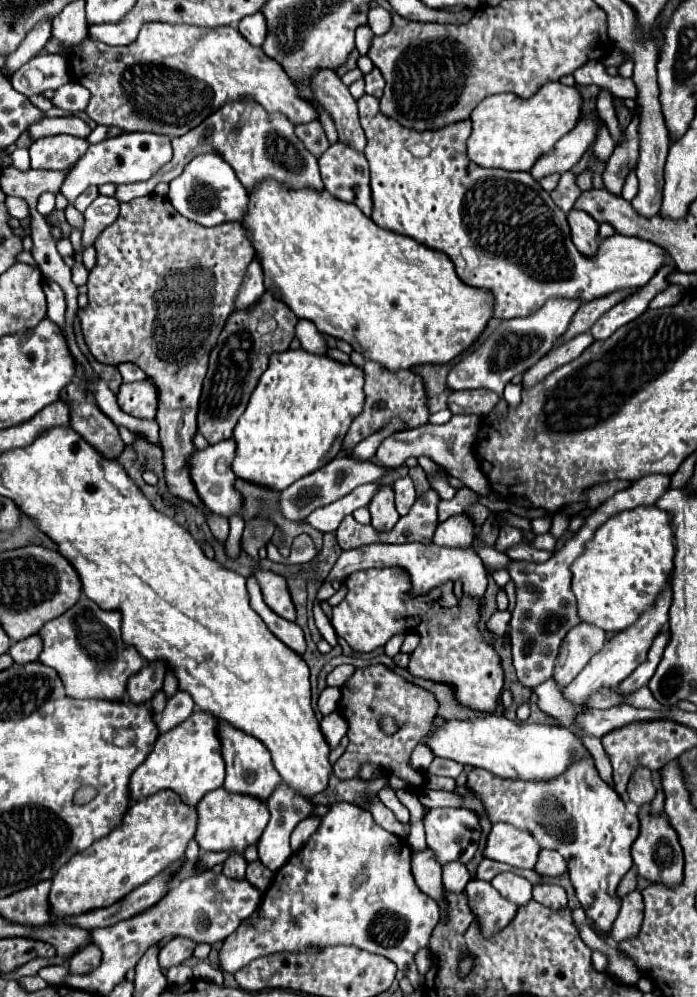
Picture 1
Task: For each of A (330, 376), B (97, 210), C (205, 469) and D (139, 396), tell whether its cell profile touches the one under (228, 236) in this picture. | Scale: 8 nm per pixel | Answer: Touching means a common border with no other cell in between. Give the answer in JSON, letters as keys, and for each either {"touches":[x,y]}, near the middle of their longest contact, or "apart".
{"A":"apart","B":{"touches":[108,224]},"C":{"touches":[193,483]},"D":{"touches":[156,393]}}

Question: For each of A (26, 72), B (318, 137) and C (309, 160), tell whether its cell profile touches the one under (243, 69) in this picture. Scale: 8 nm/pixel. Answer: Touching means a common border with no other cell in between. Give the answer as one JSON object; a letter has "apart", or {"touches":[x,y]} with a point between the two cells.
{"A":{"touches":[63,58]},"B":{"touches":[306,122]},"C":{"touches":[234,100]}}

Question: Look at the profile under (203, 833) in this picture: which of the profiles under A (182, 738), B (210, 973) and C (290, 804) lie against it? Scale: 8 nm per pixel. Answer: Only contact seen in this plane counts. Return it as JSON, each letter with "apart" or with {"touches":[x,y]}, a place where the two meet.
{"A":{"touches":[207,792]},"B":"apart","C":{"touches":[267,821]}}

